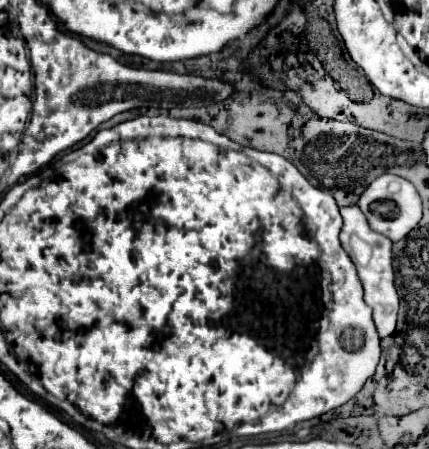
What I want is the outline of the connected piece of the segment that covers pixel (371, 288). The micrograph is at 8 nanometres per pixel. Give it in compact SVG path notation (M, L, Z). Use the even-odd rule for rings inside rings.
M348 206L348 208L340 208L342 212L342 218L344 218L344 226L342 226L342 232L340 232L340 242L342 242L342 248L348 252L350 260L354 262L356 270L358 270L358 276L362 280L362 286L364 286L364 300L366 304L372 308L372 316L374 316L374 324L376 324L376 330L378 330L378 336L380 338L386 338L394 332L396 328L396 316L398 316L398 292L396 292L396 286L394 286L394 268L392 268L392 242L374 232L362 210L358 206Z

